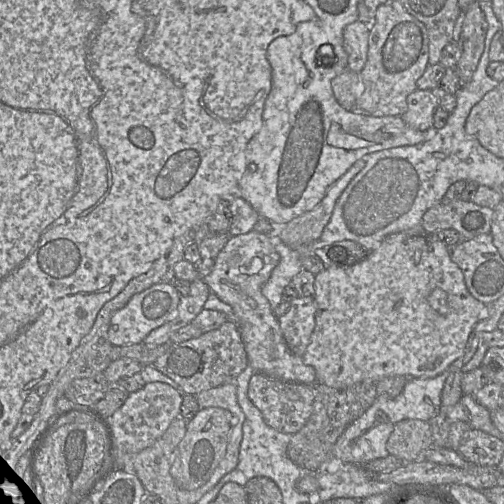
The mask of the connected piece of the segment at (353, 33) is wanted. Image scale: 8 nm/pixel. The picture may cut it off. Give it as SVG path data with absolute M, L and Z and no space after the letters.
M360 20L348 24L343 31L343 46L348 56L348 69L360 73L368 53L369 31Z

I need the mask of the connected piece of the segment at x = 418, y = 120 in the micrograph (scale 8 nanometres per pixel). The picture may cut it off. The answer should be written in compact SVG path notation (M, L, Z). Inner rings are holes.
M416 89L407 96L407 111L400 116L411 128L420 131L433 129L433 114L439 106L436 91Z

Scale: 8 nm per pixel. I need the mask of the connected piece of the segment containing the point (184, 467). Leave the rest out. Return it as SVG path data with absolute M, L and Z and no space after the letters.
M210 407L200 409L187 422L187 431L179 443L170 468L176 485L182 490L196 490L203 486L211 477L223 458L232 427L237 419L226 409Z

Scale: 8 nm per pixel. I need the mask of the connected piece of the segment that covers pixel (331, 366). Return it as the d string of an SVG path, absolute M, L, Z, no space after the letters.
M422 228L408 230L386 237L362 261L348 267L331 267L315 275L314 299L316 303L315 328L302 359L312 366L317 375L317 382L335 388L346 388L355 383L372 380L378 381L388 376L407 378L432 378L446 371L457 359L464 356L469 337L475 325L482 318L486 305L475 299L468 291L461 269L451 259L451 249L436 238L435 234L426 234Z

